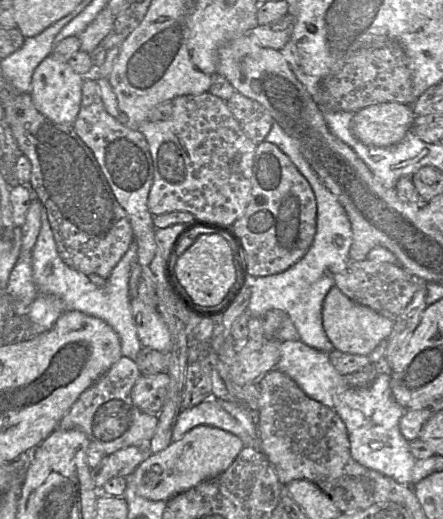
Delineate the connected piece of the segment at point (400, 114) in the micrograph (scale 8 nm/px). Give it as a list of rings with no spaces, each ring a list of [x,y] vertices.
[[[398,102],[375,104],[354,113],[351,131],[366,145],[387,147],[403,140],[415,117],[411,105]]]

